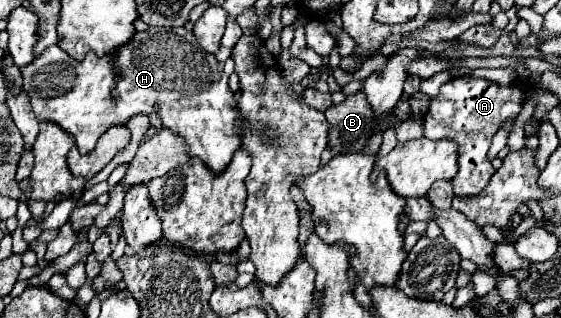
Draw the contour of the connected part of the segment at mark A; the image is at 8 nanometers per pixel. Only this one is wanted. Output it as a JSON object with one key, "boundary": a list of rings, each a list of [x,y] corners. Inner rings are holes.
{"boundary":[[[463,76],[457,80],[449,80],[441,86],[441,92],[429,100],[429,108],[425,114],[425,130],[423,136],[429,140],[453,140],[459,150],[457,158],[457,176],[453,178],[455,196],[477,196],[495,174],[495,168],[487,160],[487,150],[491,146],[491,138],[499,128],[507,122],[515,122],[521,112],[521,98],[527,100],[528,84],[515,82],[511,86],[501,86],[491,80]]]}

